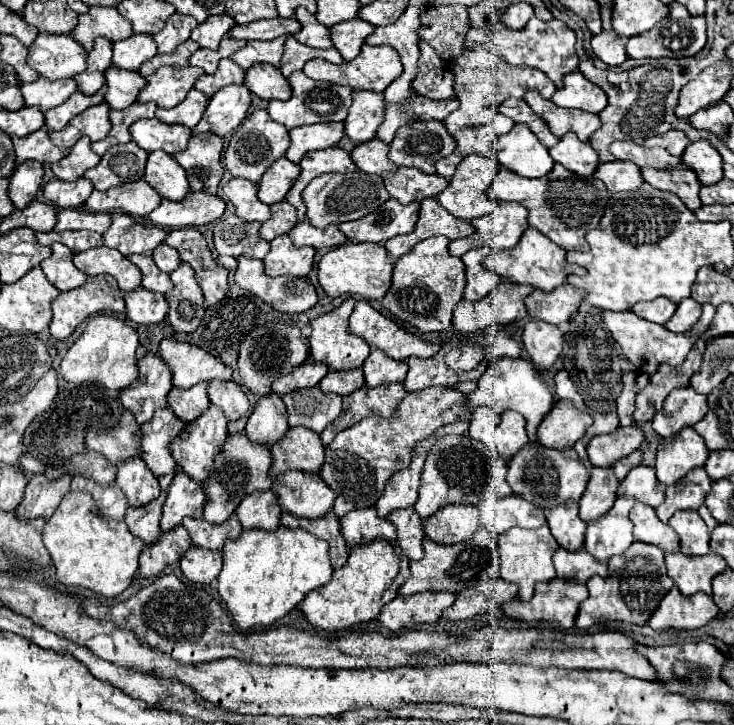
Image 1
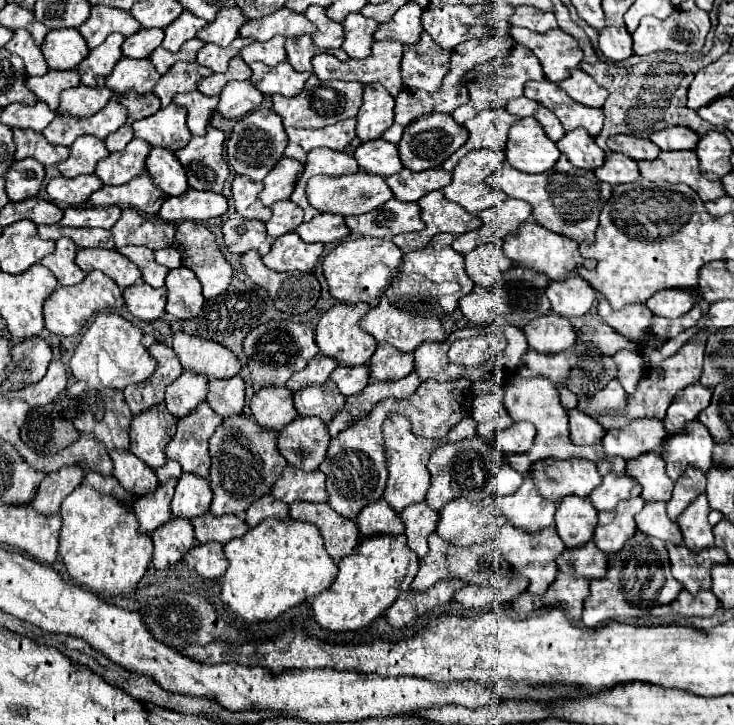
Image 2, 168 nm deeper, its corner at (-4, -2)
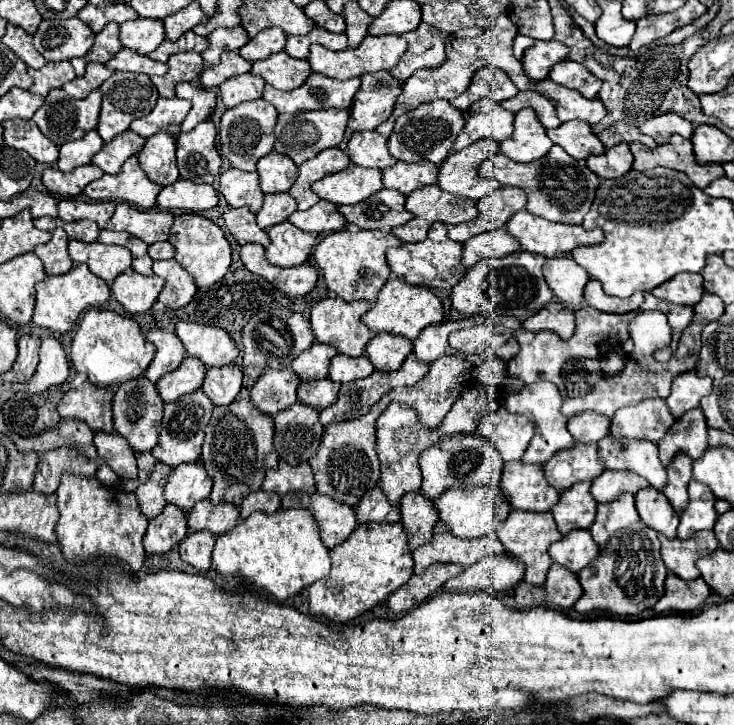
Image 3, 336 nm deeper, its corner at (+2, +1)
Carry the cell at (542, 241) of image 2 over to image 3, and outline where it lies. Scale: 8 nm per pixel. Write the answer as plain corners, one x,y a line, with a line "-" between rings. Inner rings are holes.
520,211
516,213
508,223
506,223
508,233
520,243
522,251
534,253
534,255
542,255
546,259
560,259
564,255
570,255
572,249
576,247
590,247
590,245
598,245
604,239
602,229
592,229
586,231
582,229
582,225
564,225
564,223
552,223
546,221
542,217
530,215
528,211

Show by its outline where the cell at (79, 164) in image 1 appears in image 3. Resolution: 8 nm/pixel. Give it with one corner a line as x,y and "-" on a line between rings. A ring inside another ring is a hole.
88,131
88,135
84,135
82,139
68,141
60,147
60,157
56,161
56,167
62,173
70,173
76,167
88,165
92,157
102,149
102,145
104,141
100,139
100,135
96,131

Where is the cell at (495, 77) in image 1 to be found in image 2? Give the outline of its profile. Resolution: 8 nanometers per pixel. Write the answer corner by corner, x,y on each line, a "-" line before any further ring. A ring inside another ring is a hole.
516,44
512,54
506,58
506,60
494,60
494,62
486,62
482,66
476,66
474,70
470,70
466,76
464,76
464,84
470,92
470,102
456,108
452,112
452,118
458,122
458,124
464,124
468,118
474,118
480,110
484,108
504,108
506,102
514,96
522,96
524,92
524,84
528,80
542,80
544,74
542,74
542,66
538,62
538,58
534,56
534,52
522,44

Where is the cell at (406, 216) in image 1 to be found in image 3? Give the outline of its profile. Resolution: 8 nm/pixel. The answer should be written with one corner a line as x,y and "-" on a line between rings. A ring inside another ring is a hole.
382,189
356,205
338,207
338,211
348,219
348,223
360,229
380,229
390,233
394,227
406,225
414,219
412,213
404,209
406,197
394,189

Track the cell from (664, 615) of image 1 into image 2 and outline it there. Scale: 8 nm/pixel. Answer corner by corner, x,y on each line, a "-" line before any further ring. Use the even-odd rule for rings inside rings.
682,590
676,598
676,602
670,604
674,614
680,616
714,616
718,610
718,598
710,590
700,590
696,596
692,596
688,590

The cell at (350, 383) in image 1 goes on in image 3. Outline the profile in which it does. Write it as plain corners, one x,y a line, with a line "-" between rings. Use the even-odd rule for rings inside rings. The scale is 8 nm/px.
336,355
330,363
330,379
338,383
350,383
356,379
364,379
372,375
372,371
374,367
366,355
360,355
356,359
346,357
346,355

